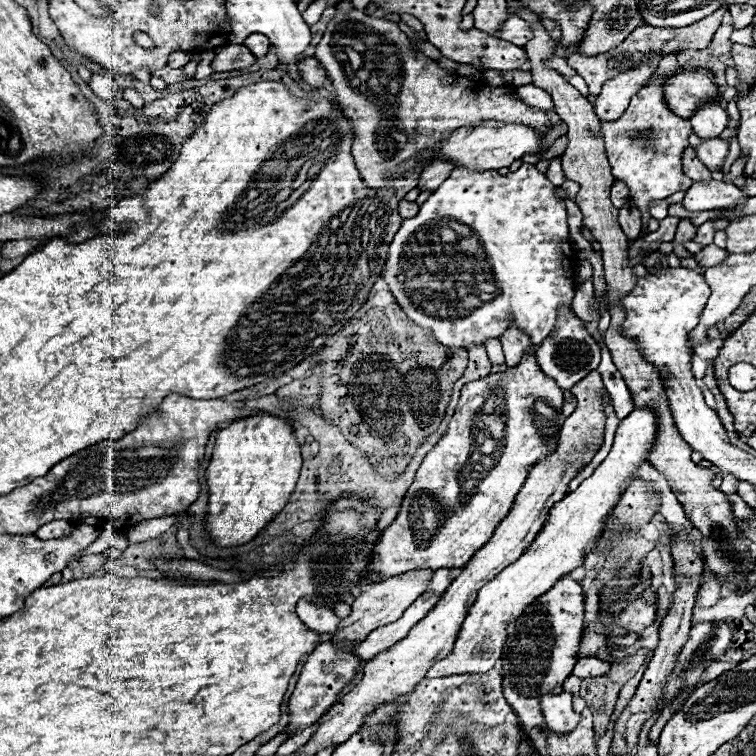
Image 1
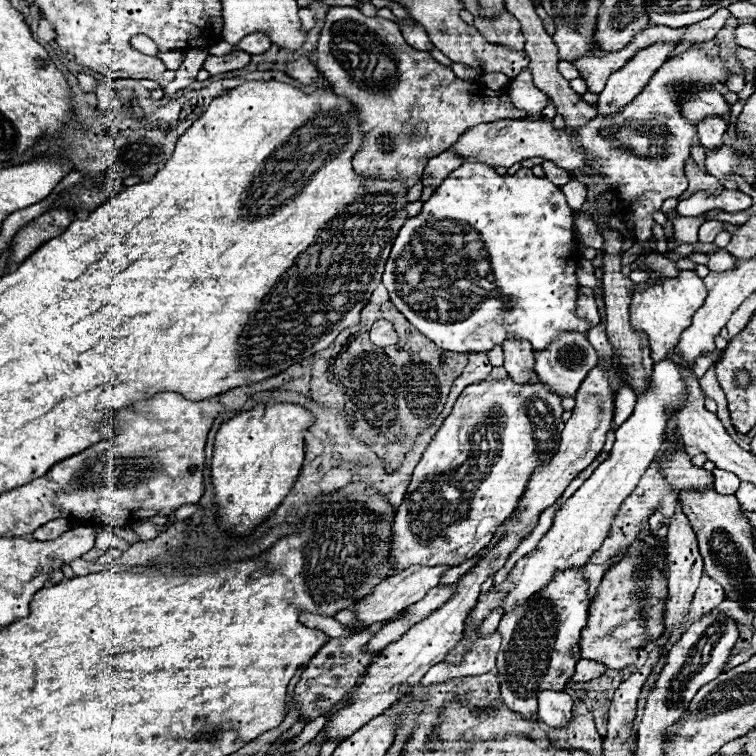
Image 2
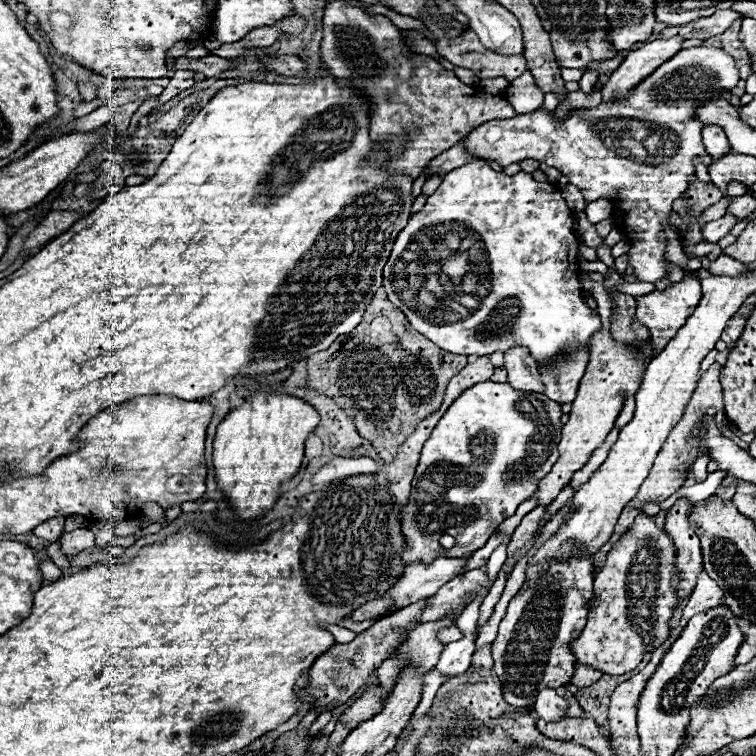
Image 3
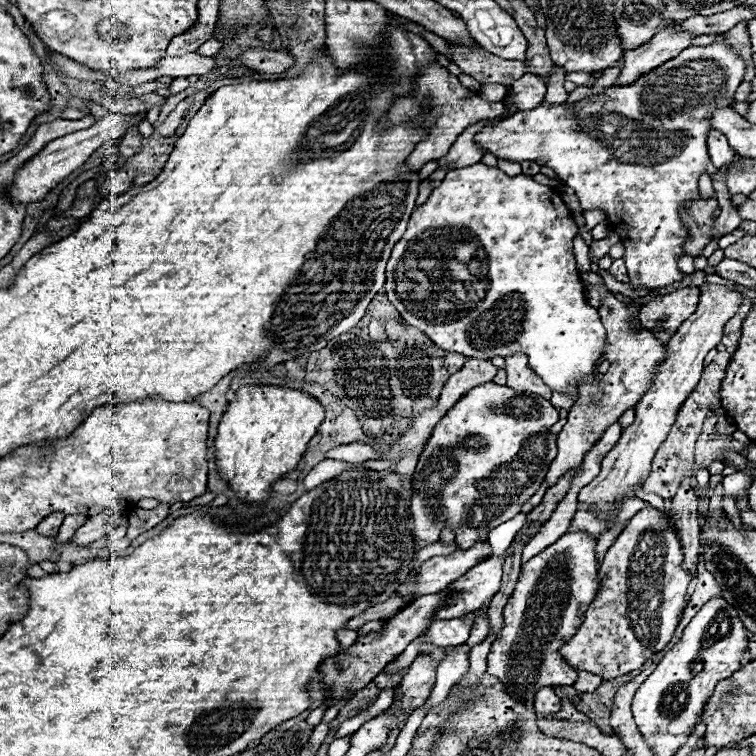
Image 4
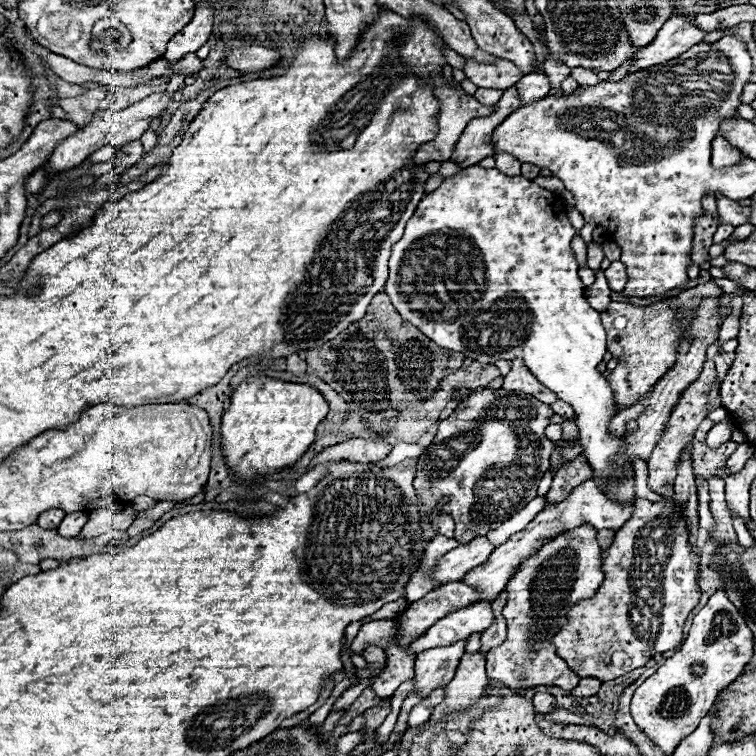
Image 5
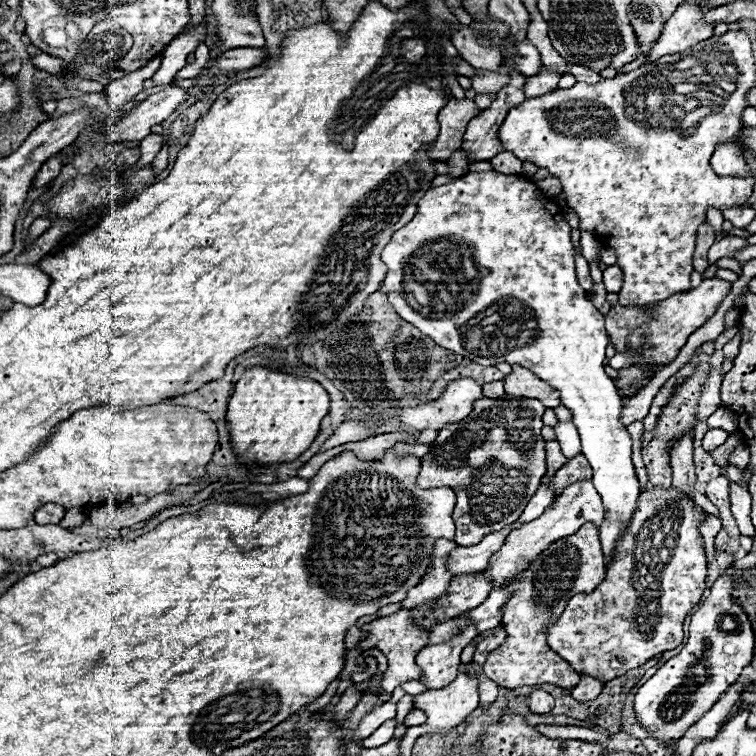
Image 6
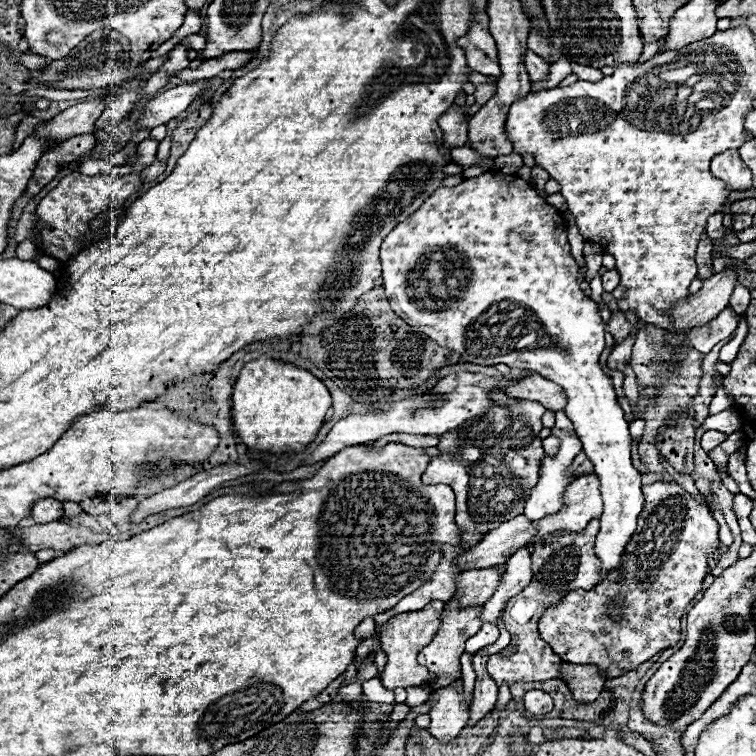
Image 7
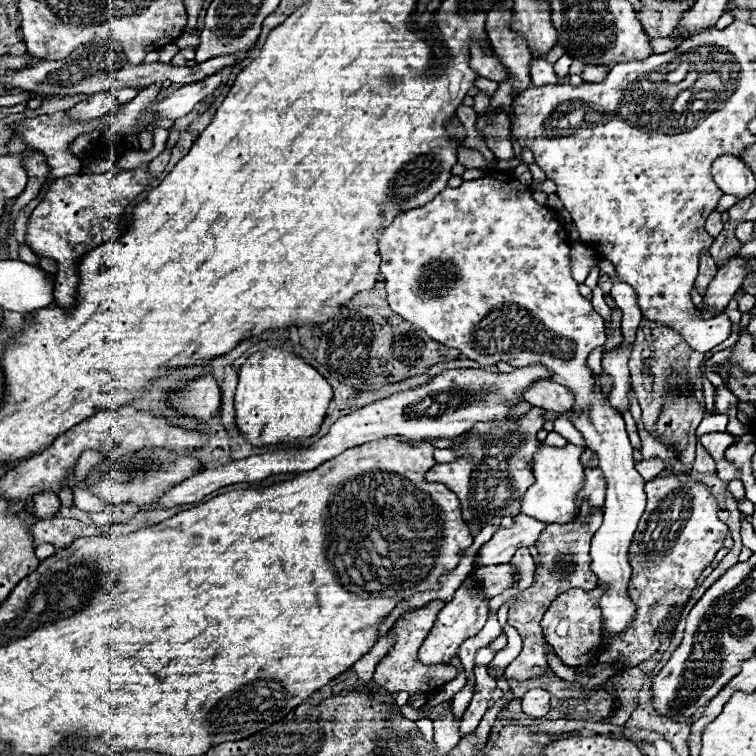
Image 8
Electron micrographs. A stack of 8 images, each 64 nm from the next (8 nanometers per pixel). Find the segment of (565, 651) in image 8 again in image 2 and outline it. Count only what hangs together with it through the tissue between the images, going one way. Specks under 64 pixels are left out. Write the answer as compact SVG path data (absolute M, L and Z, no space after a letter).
M636 540L620 560L612 562L604 572L596 596L588 610L588 624L580 638L580 656L594 660L610 670L622 670L632 666L638 652L644 648L644 640L658 640L664 632L664 604L668 602L668 586L664 576L666 550L658 544Z

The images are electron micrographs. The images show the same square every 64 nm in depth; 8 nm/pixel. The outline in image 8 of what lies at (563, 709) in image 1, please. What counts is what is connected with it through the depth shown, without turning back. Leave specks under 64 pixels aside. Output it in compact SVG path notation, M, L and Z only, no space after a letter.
M542 688L528 690L522 698L522 712L526 712L532 718L544 718L550 710L550 694Z

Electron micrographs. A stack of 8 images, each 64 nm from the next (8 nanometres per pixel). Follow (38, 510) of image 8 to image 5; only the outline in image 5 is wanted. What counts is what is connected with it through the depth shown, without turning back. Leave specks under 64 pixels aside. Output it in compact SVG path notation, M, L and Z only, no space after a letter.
M50 508L50 510L42 512L42 516L38 516L38 526L42 526L42 528L58 528L58 524L62 522L64 516L66 516L66 512L62 512L58 508Z

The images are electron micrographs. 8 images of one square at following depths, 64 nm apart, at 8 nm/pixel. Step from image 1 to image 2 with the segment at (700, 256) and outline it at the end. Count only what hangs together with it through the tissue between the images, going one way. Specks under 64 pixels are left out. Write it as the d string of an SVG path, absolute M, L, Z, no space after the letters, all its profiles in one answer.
M718 250L716 254L708 256L708 268L712 272L726 272L726 270L734 270L736 268L736 258L732 258L726 250Z

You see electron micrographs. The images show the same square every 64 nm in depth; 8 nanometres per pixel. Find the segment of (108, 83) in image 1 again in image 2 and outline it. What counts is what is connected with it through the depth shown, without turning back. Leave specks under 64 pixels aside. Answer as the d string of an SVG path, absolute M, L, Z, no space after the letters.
M98 82L94 94L96 94L96 98L98 98L98 112L106 112L106 110L110 110L110 100L112 100L110 86L106 86L104 82Z

